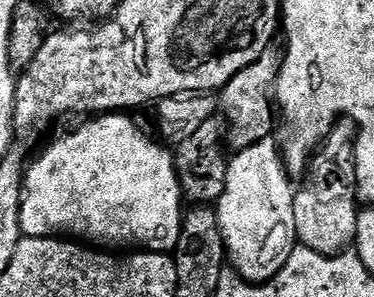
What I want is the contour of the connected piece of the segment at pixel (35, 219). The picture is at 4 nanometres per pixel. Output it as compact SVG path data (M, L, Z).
M98 114L95 115L93 118L87 119L85 122L87 124L82 124L79 126L75 132L70 132L67 136L62 136L59 140L54 140L51 142L50 145L47 146L46 149L43 150L42 153L39 154L38 157L31 159L29 161L28 167L25 169L24 172L24 179L22 181L22 208L19 209L20 212L20 226L22 227L22 235L23 237L28 236L48 236L51 238L57 237L59 234L65 234L67 237L73 238L75 241L78 242L85 242L87 245L90 246L97 246L99 249L102 250L122 250L125 244L130 244L134 240L134 248L138 250L145 250L148 252L164 252L167 254L173 253L177 246L178 239L180 238L181 228L182 228L182 221L184 215L184 207L182 208L182 204L184 205L184 197L182 195L182 187L180 186L180 182L178 181L178 175L176 174L176 170L174 169L174 157L172 155L171 149L169 147L163 146L161 143L153 144L152 141L149 140L148 137L145 136L144 133L141 132L140 129L137 128L136 125L133 124L132 121L129 120L129 115L126 114Z

